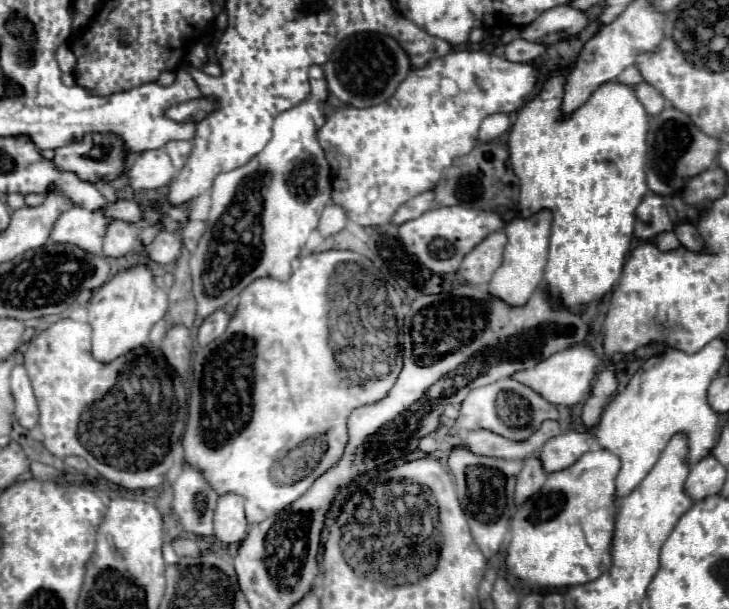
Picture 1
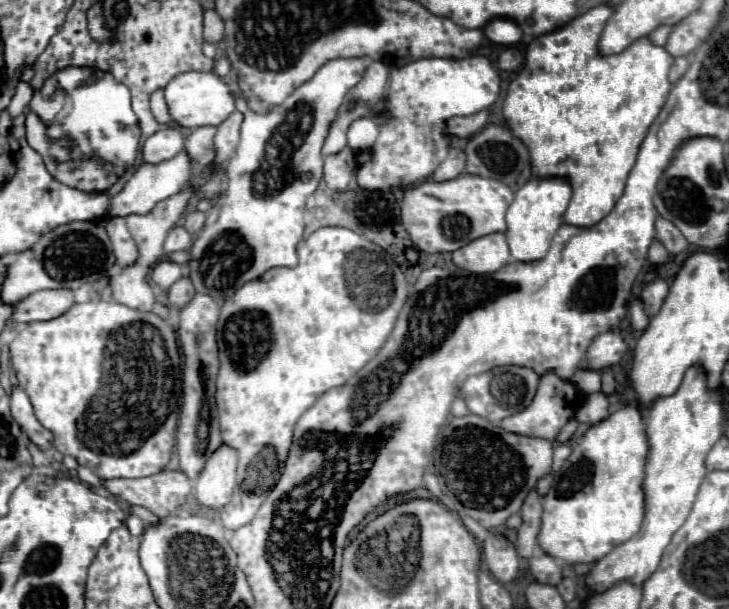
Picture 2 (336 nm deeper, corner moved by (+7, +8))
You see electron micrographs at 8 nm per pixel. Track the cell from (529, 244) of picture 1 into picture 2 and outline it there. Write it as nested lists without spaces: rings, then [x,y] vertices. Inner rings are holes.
[[[530,177],[528,183],[516,191],[516,197],[506,213],[506,237],[514,261],[542,259],[548,253],[554,233],[562,225],[562,215],[568,209],[570,197],[572,187],[564,177]]]

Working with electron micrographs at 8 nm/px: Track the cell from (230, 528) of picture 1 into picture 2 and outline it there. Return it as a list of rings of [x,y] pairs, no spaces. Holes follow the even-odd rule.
[[[222,443],[206,461],[204,469],[196,477],[194,495],[196,499],[220,511],[232,497],[232,491],[236,487],[236,465],[238,465],[238,453],[234,447]]]

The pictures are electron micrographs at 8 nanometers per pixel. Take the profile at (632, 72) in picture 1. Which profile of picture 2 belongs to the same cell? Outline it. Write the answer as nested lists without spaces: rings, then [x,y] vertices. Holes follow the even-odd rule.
[[[660,25],[658,29],[654,29],[648,37],[650,37],[650,41],[652,43],[656,43],[656,45],[664,45],[666,43],[666,39],[668,39],[668,35],[670,35],[670,31],[672,31],[672,27],[670,25]]]

